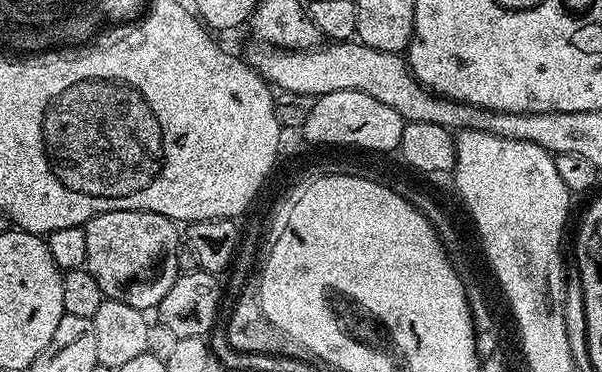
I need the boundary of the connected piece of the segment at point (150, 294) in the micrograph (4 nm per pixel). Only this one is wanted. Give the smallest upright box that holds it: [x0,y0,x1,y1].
[84,210,179,312]

